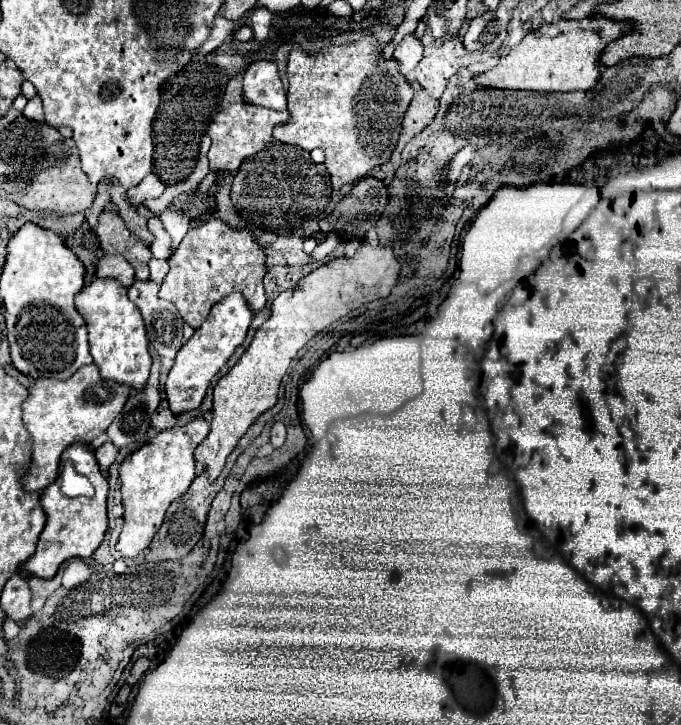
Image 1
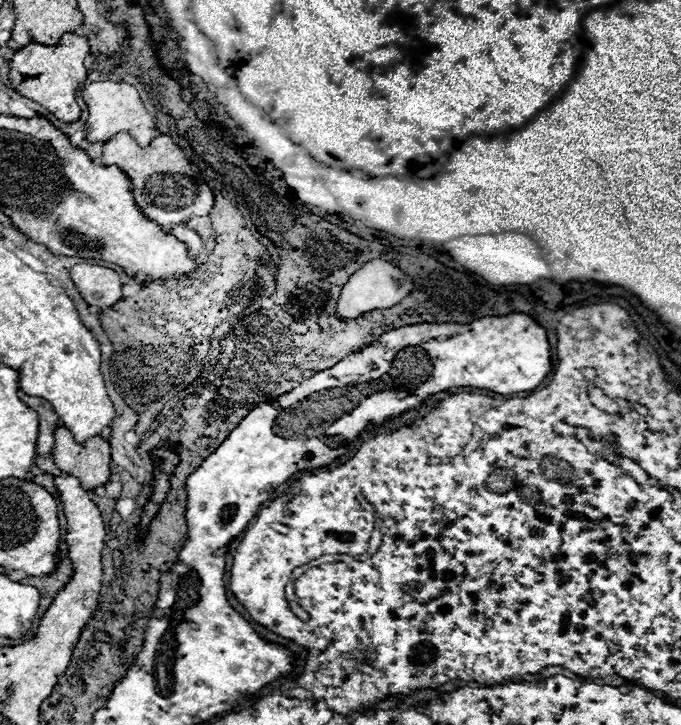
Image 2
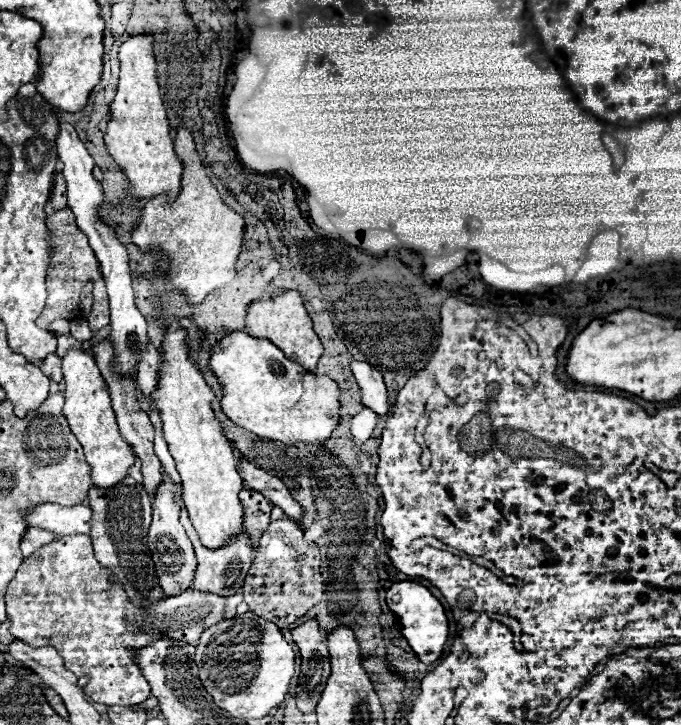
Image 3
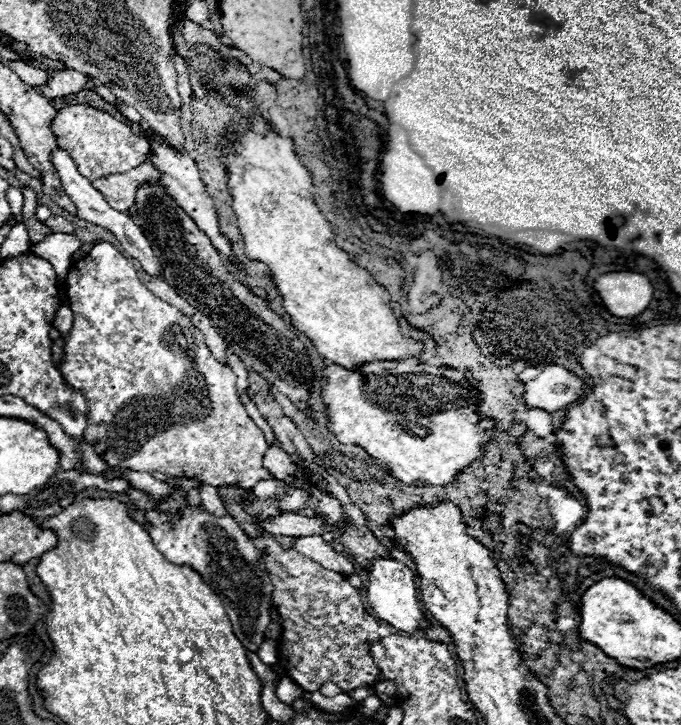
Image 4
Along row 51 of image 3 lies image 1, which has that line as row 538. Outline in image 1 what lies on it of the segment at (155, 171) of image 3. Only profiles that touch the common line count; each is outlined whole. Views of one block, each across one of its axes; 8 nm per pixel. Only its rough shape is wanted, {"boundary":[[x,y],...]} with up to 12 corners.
{"boundary":[[204,416],[158,432],[120,464],[118,552],[152,542],[196,478]]}

